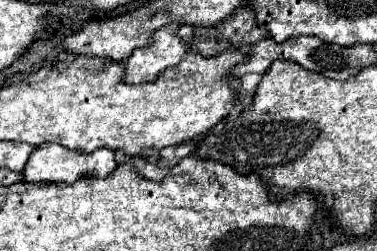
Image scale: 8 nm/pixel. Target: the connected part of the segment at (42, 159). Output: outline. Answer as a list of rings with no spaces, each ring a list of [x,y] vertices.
[[[44,143],[42,147],[36,147],[36,151],[30,155],[24,175],[26,181],[30,183],[74,183],[80,177],[108,177],[116,169],[116,159],[114,159],[114,149],[102,147],[94,153],[80,153],[80,151],[70,151],[58,143]]]

